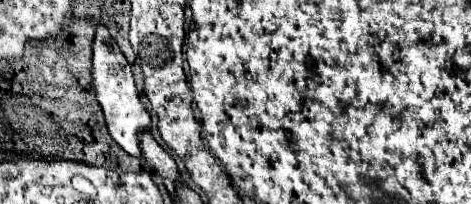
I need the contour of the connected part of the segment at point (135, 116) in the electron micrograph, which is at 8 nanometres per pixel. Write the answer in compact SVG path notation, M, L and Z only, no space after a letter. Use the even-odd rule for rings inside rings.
M104 25L98 27L96 37L94 37L94 67L92 67L92 85L96 91L96 99L104 111L106 117L106 125L108 131L112 135L112 139L132 157L142 157L142 149L140 149L140 135L144 131L150 129L152 117L150 113L144 109L138 91L134 87L134 77L132 77L132 69L130 63L126 61L126 57L122 55L120 47L116 45L116 41L110 37L108 29Z

